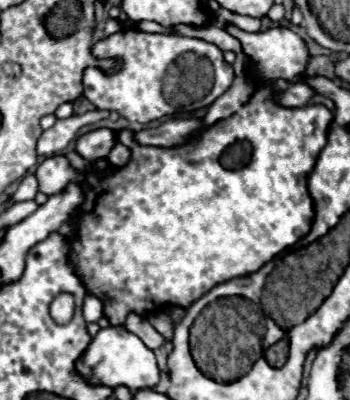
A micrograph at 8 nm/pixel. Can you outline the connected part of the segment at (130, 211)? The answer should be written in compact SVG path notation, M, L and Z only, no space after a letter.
M226 27L226 31L240 39L242 51L252 59L254 71L262 81L262 85L258 85L256 93L252 95L250 103L246 103L236 115L218 121L216 125L204 129L190 143L180 145L180 147L172 147L172 149L144 147L144 145L132 143L132 131L120 131L120 141L130 150L131 157L124 169L112 171L106 179L104 177L96 177L94 173L86 173L84 175L84 173L74 171L70 167L68 159L62 157L62 155L50 157L50 159L46 159L44 163L38 165L36 179L40 183L40 191L46 193L46 195L60 193L70 181L76 181L76 183L80 183L84 187L86 201L84 201L82 211L80 211L82 215L80 215L80 223L78 223L78 243L72 243L72 259L76 259L76 271L80 271L80 277L84 279L88 291L94 293L94 295L100 295L100 299L104 299L104 295L110 297L110 301L104 301L104 313L110 317L110 325L124 325L124 319L126 319L126 315L130 311L136 311L136 313L144 315L144 313L156 313L166 305L190 307L194 301L198 301L202 295L206 295L214 285L230 281L234 277L242 277L246 273L258 271L264 263L274 259L274 255L278 255L284 249L292 247L296 241L306 237L310 233L310 229L312 229L316 213L314 213L314 201L310 199L310 193L308 193L308 177L310 177L310 173L312 173L312 169L316 165L316 159L318 159L322 147L326 145L326 135L328 135L328 129L332 125L332 113L324 105L286 109L286 107L278 107L278 105L274 105L270 101L270 97L272 97L272 79L282 78L289 83L295 83L305 75L306 65L310 58L307 45L299 35L292 33L288 27L272 27L272 29L264 31L264 33L260 33L260 31L258 33L246 33L246 31L240 31L236 27Z

